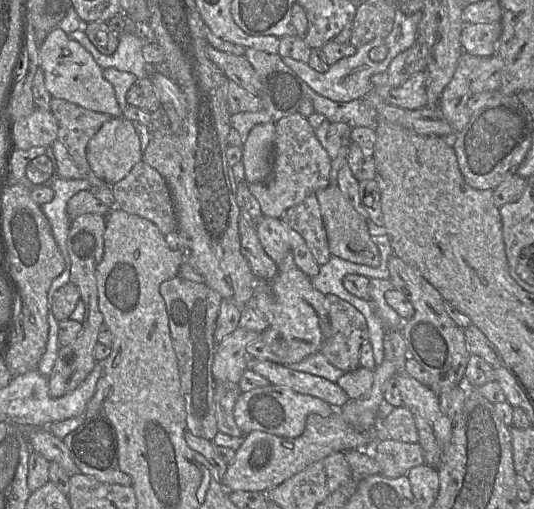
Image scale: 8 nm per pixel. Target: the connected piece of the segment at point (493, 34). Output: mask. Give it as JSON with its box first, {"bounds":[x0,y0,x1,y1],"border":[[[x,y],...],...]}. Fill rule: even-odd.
{"bounds":[460,21,501,58],"border":[[[500,21],[465,24],[460,35],[463,52],[481,58],[493,55],[501,31]]]}

